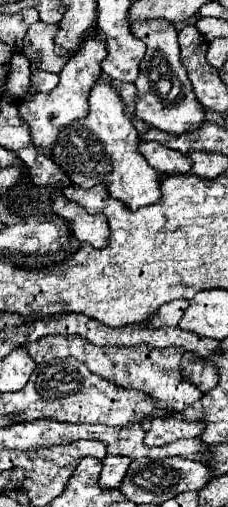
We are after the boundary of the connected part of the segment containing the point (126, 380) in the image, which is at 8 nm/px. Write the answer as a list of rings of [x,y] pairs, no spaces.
[[[43,336],[37,342],[27,342],[25,344],[29,356],[41,364],[43,358],[67,358],[73,356],[89,366],[89,370],[103,380],[113,382],[119,388],[133,388],[149,394],[155,398],[161,408],[173,408],[175,412],[183,412],[189,404],[201,400],[203,392],[199,392],[189,380],[183,380],[181,376],[181,356],[183,348],[169,346],[169,348],[149,348],[149,346],[95,346],[89,344],[87,338],[83,336]]]

